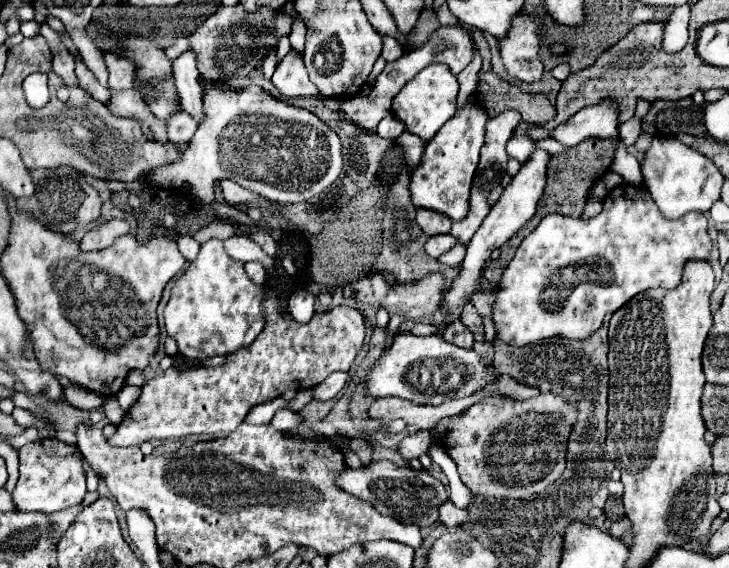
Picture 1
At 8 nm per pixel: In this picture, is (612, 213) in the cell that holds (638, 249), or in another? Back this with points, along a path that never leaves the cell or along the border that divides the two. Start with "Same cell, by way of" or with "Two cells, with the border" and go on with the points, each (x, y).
Same cell, by way of (641, 246)

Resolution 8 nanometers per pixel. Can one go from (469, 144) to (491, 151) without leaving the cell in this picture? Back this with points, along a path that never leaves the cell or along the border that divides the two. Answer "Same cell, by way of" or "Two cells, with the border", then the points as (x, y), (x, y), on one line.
Two cells, with the border (453, 222), (463, 221), (468, 216), (471, 186), (479, 163), (479, 154), (485, 141), (486, 125), (489, 118)

